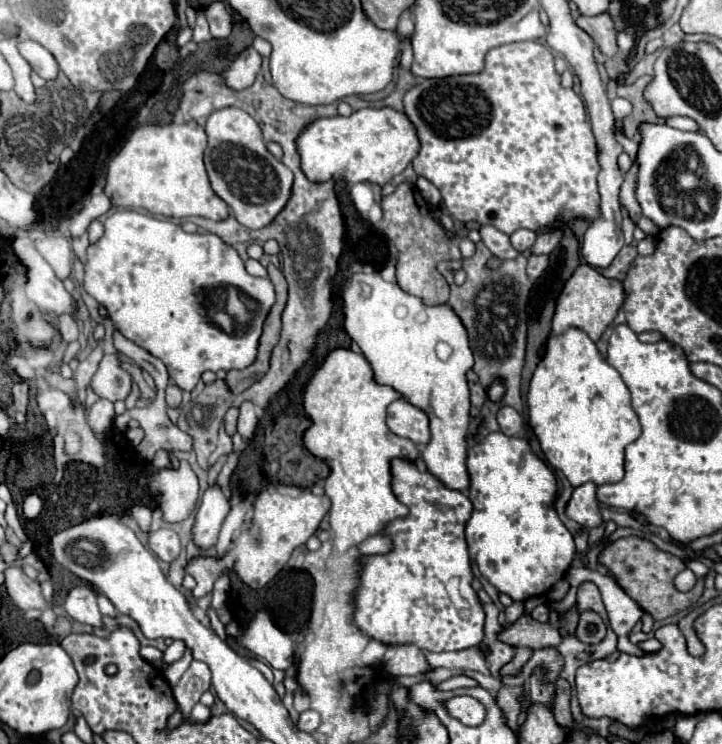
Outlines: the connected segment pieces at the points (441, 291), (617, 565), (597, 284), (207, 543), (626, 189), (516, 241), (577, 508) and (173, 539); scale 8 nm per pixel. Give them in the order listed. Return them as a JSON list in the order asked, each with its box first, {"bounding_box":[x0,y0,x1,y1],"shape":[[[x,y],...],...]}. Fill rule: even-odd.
[{"bounding_box":[379,183,461,305],"shape":[[[411,183],[397,185],[395,193],[383,197],[383,219],[379,229],[397,245],[399,259],[397,259],[397,283],[411,295],[421,297],[429,305],[445,303],[449,299],[449,285],[445,277],[437,271],[437,259],[461,259],[459,247],[447,237],[445,229],[429,215],[427,203],[423,201],[421,193]]]},{"bounding_box":[599,537,703,619],"shape":[[[625,537],[619,541],[609,543],[601,555],[599,555],[599,563],[603,567],[607,567],[607,571],[613,575],[613,579],[617,581],[617,585],[629,595],[633,597],[635,593],[635,601],[655,619],[667,619],[671,615],[677,615],[679,611],[689,609],[703,593],[703,583],[697,581],[697,587],[693,587],[689,593],[679,593],[673,587],[673,577],[683,571],[685,563],[683,559],[671,555],[671,553],[663,553],[657,551],[653,543],[639,539],[639,537]]]},{"bounding_box":[553,263,625,341],"shape":[[[581,263],[573,275],[567,279],[565,287],[561,289],[555,305],[555,315],[553,315],[553,333],[563,333],[569,327],[579,327],[583,329],[593,341],[597,341],[607,325],[615,319],[619,307],[625,301],[625,289],[623,283],[617,279],[603,277],[595,267]]]},{"bounding_box":[193,483,231,549],"shape":[[[219,483],[207,487],[195,517],[195,525],[193,525],[193,537],[199,547],[209,549],[217,543],[221,523],[227,517],[229,509],[231,509],[229,497],[223,493]]]},{"bounding_box":[619,165,641,223],"shape":[[[633,165],[633,169],[625,175],[625,181],[621,185],[621,195],[619,195],[621,205],[627,207],[633,223],[637,223],[639,217],[641,217],[641,207],[639,207],[639,203],[635,199],[635,175],[637,175],[637,165]]]},{"bounding_box":[511,229,537,253],"shape":[[[519,229],[519,231],[515,231],[515,233],[511,235],[511,245],[513,245],[519,253],[523,253],[523,251],[527,251],[527,249],[531,249],[531,247],[533,247],[535,237],[537,237],[537,233],[535,233],[535,231]]]},{"bounding_box":[565,483,603,529],"shape":[[[583,483],[579,487],[573,489],[573,495],[565,507],[565,513],[569,519],[577,521],[579,525],[591,529],[591,527],[599,527],[603,523],[601,513],[597,509],[597,499],[595,499],[595,483]]]},{"bounding_box":[149,529,181,563],"shape":[[[159,529],[159,531],[151,531],[149,533],[149,549],[163,561],[171,563],[179,551],[181,551],[181,543],[175,531],[171,529]]]}]

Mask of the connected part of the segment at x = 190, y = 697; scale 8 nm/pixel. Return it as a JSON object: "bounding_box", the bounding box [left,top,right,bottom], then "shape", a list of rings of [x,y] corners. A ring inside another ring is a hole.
{"bounding_box":[173,659,211,717],"shape":[[[197,659],[191,661],[189,669],[183,673],[179,683],[173,687],[173,697],[177,701],[177,707],[183,711],[185,717],[191,715],[193,705],[199,701],[199,697],[211,687],[211,673],[209,667]]]}

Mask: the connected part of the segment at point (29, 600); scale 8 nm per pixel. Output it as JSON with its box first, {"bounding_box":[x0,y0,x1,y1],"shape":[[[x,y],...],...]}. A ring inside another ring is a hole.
{"bounding_box":[5,567,47,609],"shape":[[[7,567],[5,569],[5,587],[11,597],[11,601],[21,609],[47,609],[43,597],[41,597],[41,587],[29,579],[21,567]]]}

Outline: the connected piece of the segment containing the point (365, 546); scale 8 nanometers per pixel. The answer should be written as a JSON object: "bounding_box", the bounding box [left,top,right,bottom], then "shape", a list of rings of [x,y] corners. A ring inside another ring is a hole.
{"bounding_box":[359,535,391,555],"shape":[[[371,535],[367,537],[359,547],[361,555],[373,555],[373,553],[387,553],[391,549],[391,541],[385,535]]]}

